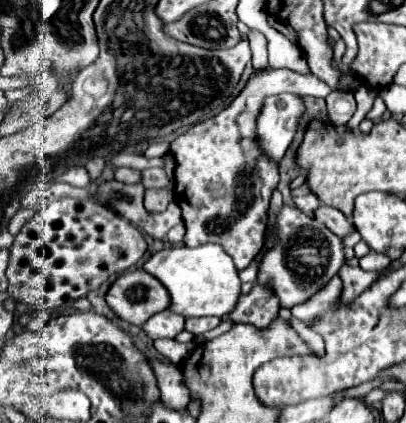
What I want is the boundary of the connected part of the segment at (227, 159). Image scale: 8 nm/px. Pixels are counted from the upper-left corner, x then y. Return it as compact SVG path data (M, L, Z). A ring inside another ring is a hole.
M265 69L257 71L239 97L219 115L197 123L183 131L173 143L171 153L175 157L175 201L181 207L183 223L185 223L185 237L183 243L187 247L199 247L203 243L217 243L225 249L225 253L235 261L235 267L243 271L249 263L257 257L265 243L265 229L267 229L267 209L273 189L279 183L277 165L269 161L255 141L255 119L261 111L261 103L267 95L275 93L296 93L302 96L325 98L331 89L327 83L317 79L315 75L301 75L291 69Z

